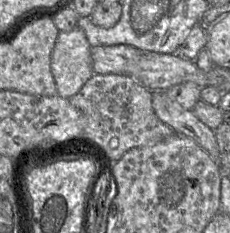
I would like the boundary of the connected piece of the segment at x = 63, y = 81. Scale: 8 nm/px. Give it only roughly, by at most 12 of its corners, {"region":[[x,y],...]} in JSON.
{"region":[[79,27],[60,32],[51,54],[57,94],[71,98],[94,74]]}

